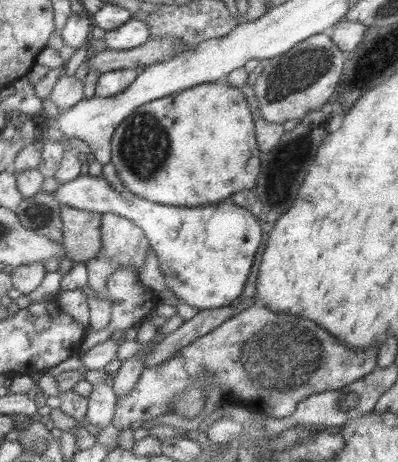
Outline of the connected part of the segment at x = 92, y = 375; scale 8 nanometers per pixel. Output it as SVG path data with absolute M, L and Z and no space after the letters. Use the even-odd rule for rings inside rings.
M103 369L86 370L86 380L92 384L86 418L98 431L113 422L117 411L118 398L112 388L114 380L110 380L110 377L113 376Z

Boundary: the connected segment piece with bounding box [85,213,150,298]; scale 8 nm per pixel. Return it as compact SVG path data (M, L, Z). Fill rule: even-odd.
M106 213L101 215L101 241L102 248L100 253L92 260L88 260L86 269L88 270L88 284L100 298L107 297L108 277L112 277L112 273L122 268L133 266L137 272L144 267L146 254L150 249L148 238L144 234L142 228L134 224L132 220L118 216L114 213Z

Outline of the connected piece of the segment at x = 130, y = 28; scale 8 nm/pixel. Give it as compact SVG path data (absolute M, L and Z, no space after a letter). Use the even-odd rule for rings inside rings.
M133 16L122 26L106 31L103 39L108 49L126 51L148 43L150 35L150 26L146 24L146 21L138 20Z

